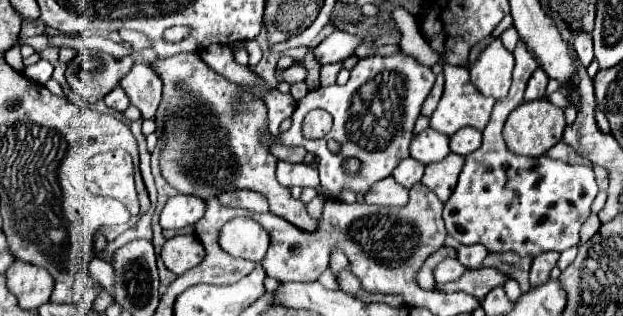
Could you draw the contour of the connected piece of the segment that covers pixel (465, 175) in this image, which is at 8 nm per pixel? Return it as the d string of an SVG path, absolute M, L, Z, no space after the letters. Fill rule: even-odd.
M520 38L514 50L516 68L508 98L494 104L482 146L466 156L458 186L444 204L444 222L450 236L462 244L484 244L490 252L514 250L520 256L538 256L546 250L562 252L580 242L580 226L590 216L590 204L598 194L592 166L572 166L548 156L528 158L508 152L502 126L506 116L524 102L524 90L538 68L532 50Z

